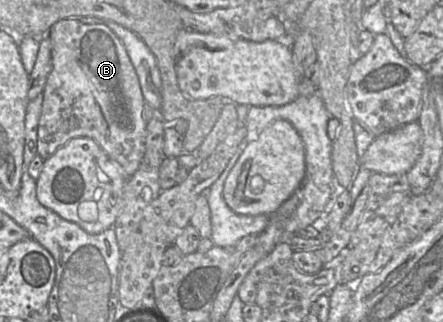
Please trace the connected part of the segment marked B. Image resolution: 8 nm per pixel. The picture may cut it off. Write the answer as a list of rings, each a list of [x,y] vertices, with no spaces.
[[[75,18],[57,21],[46,37],[51,42],[52,70],[43,91],[37,155],[44,160],[48,159],[69,140],[86,137],[98,143],[108,157],[120,166],[124,175],[133,175],[145,153],[146,102],[139,78],[123,43],[107,25],[87,24]]]

